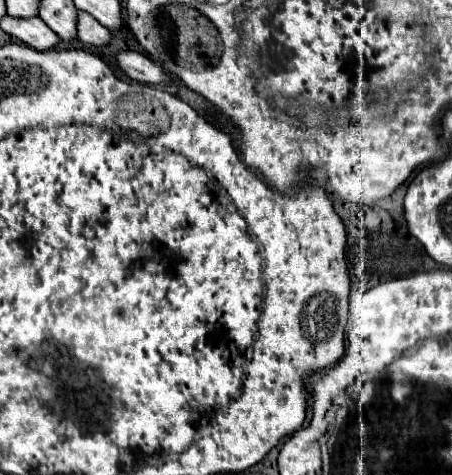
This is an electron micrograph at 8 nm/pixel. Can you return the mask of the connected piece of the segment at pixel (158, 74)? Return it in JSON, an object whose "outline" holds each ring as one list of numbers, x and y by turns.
{"outline":[[119,51,115,55,115,63,133,81,149,83,149,85,157,85,157,83,167,83,169,81,165,71,155,61,151,61,149,57,141,55,137,51]]}

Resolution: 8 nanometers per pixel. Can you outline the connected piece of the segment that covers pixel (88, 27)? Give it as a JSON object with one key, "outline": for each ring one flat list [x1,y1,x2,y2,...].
{"outline":[[85,11,77,13,77,39,87,45,107,45,111,39,111,31,103,27,95,17]]}

